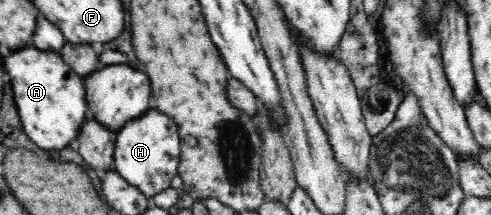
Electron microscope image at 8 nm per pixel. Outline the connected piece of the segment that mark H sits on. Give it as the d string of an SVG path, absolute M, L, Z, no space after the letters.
M147 111L147 115L125 123L125 127L117 133L115 143L114 171L129 185L139 189L152 199L160 191L170 187L169 183L176 176L181 151L179 135L175 131L175 123L167 115L157 111Z

